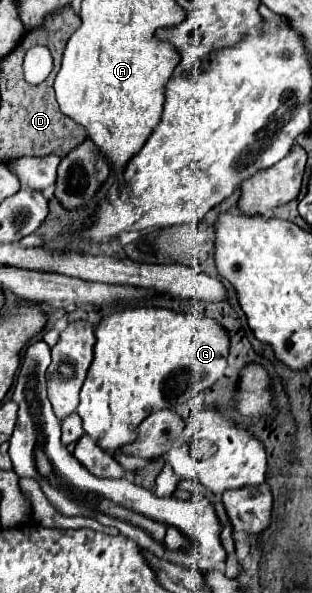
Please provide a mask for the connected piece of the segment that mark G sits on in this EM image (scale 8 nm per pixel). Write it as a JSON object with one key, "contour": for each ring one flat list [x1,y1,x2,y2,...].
{"contour":[[125,308,119,312,111,312,101,318,95,326,95,356,89,366,85,384,81,388,81,400,77,406,77,414,83,420,83,428,89,436,105,448,105,452,117,456,117,450,133,442,137,424,145,420,151,412,171,408,177,404,189,402,199,392,211,388,227,368,229,356,229,332,225,326,205,314,189,314,165,308]]}

